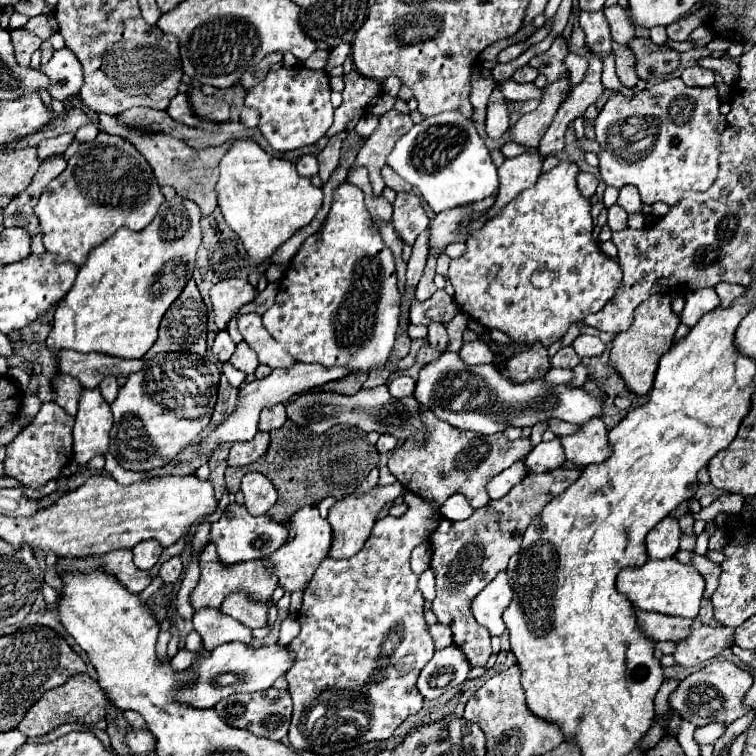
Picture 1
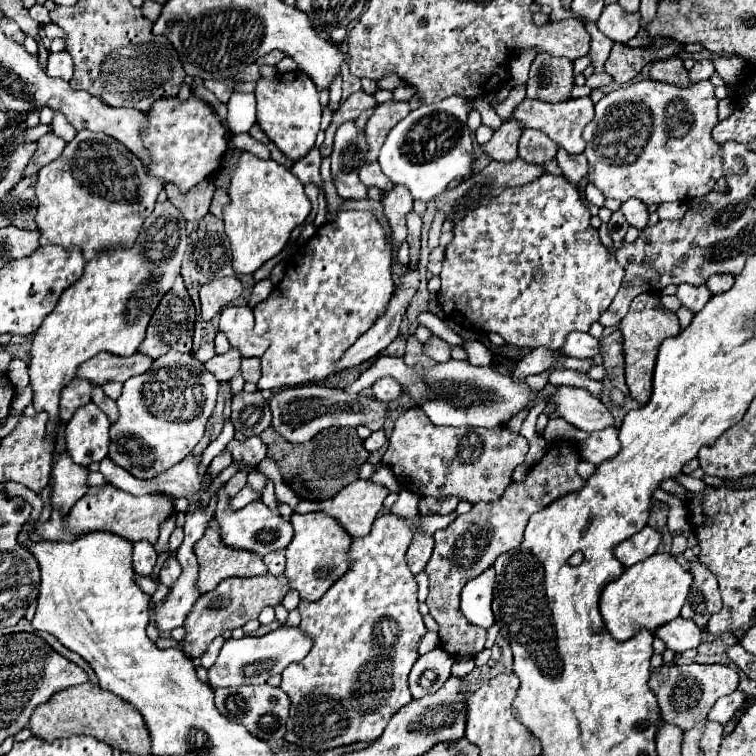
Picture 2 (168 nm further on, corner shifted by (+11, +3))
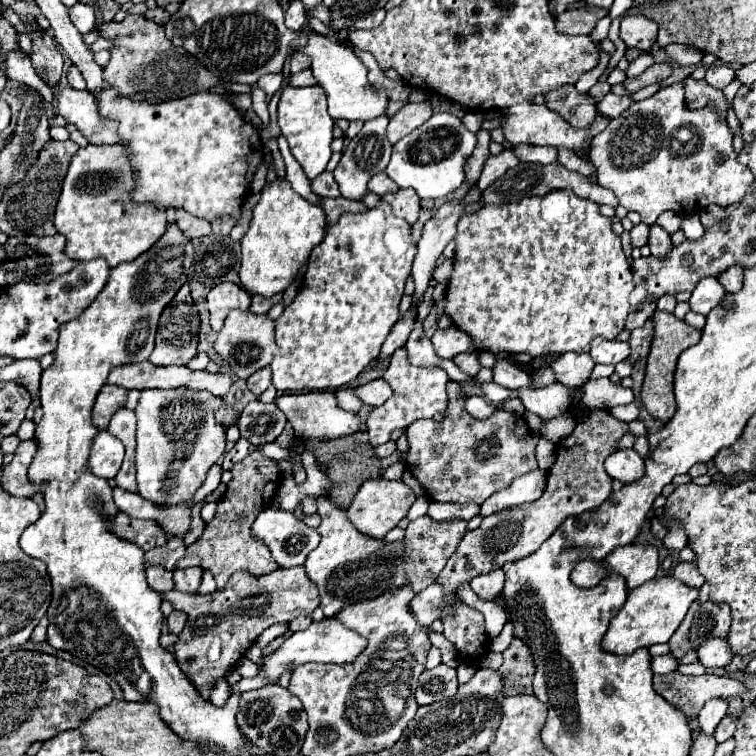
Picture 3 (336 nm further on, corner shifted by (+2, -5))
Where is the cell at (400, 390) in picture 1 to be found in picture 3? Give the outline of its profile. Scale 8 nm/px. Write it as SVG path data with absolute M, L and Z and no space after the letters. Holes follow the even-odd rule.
M372 380L364 386L354 388L354 394L368 406L382 406L390 398L392 390L384 380Z

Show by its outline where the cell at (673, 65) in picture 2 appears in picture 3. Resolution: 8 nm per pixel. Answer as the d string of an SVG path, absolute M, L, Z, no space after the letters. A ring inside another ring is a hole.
M686 78L684 86L686 86L686 100L692 108L704 108L710 104L712 110L718 114L718 118L726 122L730 102L724 98L722 90L712 88L704 80L694 80L694 78Z

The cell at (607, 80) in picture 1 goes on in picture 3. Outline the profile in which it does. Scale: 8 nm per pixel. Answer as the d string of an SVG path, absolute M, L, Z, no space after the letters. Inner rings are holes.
M605 16L598 22L598 26L592 30L590 36L592 36L594 40L604 40L604 38L608 36L608 28L610 28L611 22L610 16Z

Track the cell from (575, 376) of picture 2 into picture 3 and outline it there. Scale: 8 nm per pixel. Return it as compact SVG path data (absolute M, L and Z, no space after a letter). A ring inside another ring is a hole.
M498 360L492 370L494 370L494 382L504 388L518 390L518 388L528 388L530 384L530 376L508 360Z

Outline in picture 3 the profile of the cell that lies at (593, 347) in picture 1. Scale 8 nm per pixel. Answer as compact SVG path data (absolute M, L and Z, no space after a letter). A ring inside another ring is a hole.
M594 338L590 356L596 364L618 364L630 356L630 344L620 340Z

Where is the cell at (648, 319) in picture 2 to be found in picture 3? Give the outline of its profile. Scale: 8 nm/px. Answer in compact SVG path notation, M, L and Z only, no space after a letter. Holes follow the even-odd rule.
M656 312L652 320L654 320L654 340L652 340L652 348L650 348L650 356L646 364L646 378L642 384L642 402L654 418L668 422L672 414L676 412L676 400L674 400L676 360L686 348L694 346L700 340L700 330L686 324L684 320L678 320L670 312Z

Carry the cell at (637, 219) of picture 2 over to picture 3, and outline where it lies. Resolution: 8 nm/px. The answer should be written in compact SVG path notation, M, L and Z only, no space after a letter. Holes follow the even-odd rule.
M658 224L650 226L650 240L648 240L648 246L652 250L652 254L656 258L666 258L670 252L672 252L672 240L670 240L670 234L666 230L662 230Z

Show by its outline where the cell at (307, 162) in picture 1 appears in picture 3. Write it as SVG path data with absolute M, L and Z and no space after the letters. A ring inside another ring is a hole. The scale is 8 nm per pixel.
M322 172L322 176L314 178L312 180L312 192L318 194L318 196L330 196L330 198L338 198L340 196L340 190L338 190L338 184L336 180L332 178L330 172Z

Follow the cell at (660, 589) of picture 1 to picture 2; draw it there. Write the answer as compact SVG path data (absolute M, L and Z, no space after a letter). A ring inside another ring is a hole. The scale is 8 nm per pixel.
M653 554L643 562L633 564L621 574L621 578L609 582L601 594L599 610L607 630L613 638L627 640L639 628L649 628L653 632L655 628L675 620L685 604L691 584L693 574L687 572L671 554Z

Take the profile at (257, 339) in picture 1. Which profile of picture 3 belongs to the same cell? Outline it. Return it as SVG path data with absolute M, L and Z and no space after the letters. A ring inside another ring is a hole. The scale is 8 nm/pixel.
M234 312L228 314L224 328L218 332L218 338L214 342L216 354L220 354L224 366L236 376L236 378L250 378L256 370L268 366L272 362L276 340L274 340L274 320L268 316L256 316L252 312Z

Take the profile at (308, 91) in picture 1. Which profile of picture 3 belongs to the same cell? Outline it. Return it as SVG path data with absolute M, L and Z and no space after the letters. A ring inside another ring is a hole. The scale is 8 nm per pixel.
M286 86L278 104L278 124L282 134L286 136L290 144L290 152L306 172L310 180L320 176L326 170L326 164L332 156L330 144L332 144L332 126L334 120L328 114L328 104L326 104L326 92L322 86L308 86L308 88L296 88L296 86Z

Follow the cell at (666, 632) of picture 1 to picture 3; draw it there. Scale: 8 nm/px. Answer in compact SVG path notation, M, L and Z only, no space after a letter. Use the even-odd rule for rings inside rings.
M718 638L706 642L706 646L702 646L702 650L696 652L696 654L698 654L698 660L706 668L716 668L716 666L726 668L730 664L730 660L734 658L734 654L730 652L728 644L724 640L718 640Z

